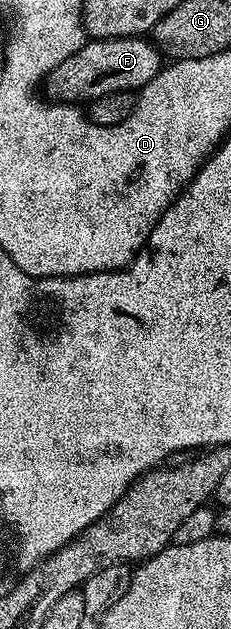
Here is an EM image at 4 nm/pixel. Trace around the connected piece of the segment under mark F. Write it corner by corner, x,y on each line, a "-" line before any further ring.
141,35
89,39
79,51
63,59
59,67
50,71
43,89
50,98
61,103
88,103
113,91
133,93
144,88
162,70
161,57
162,50

